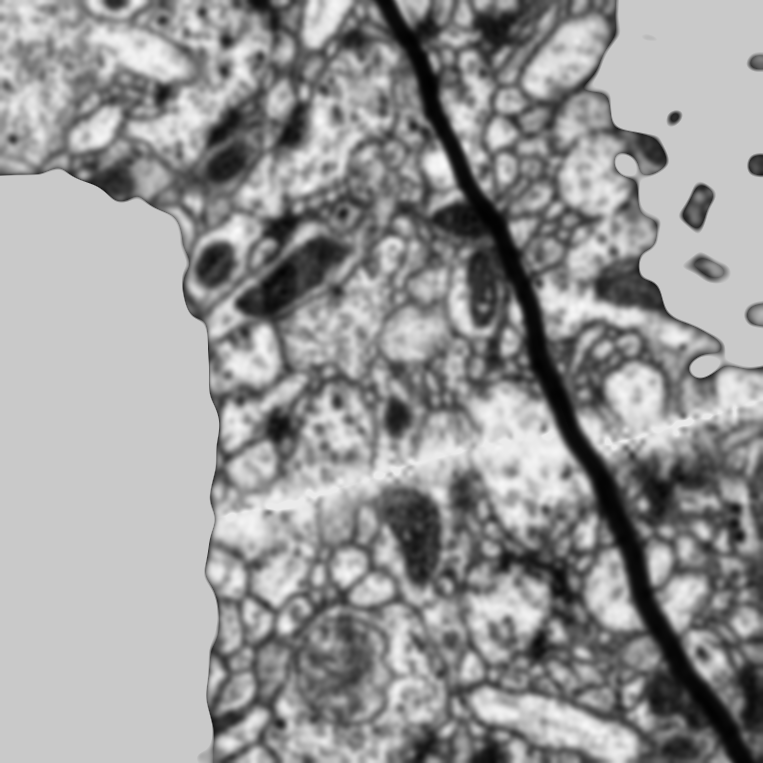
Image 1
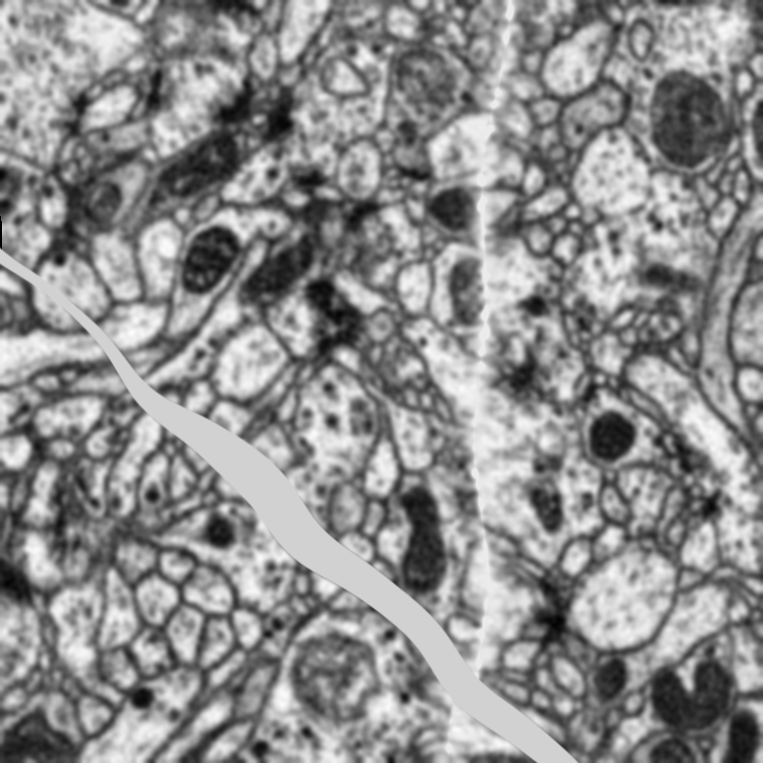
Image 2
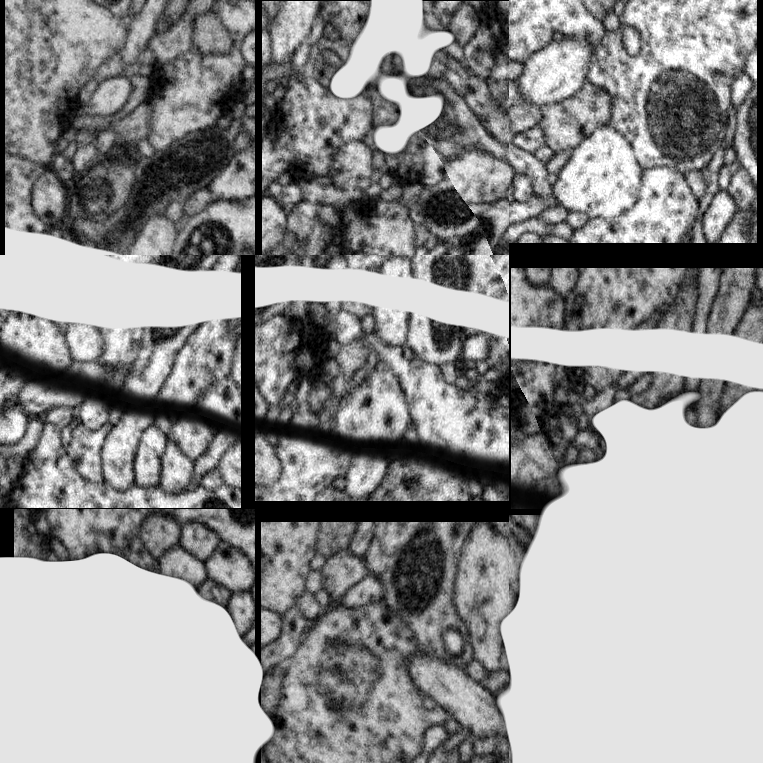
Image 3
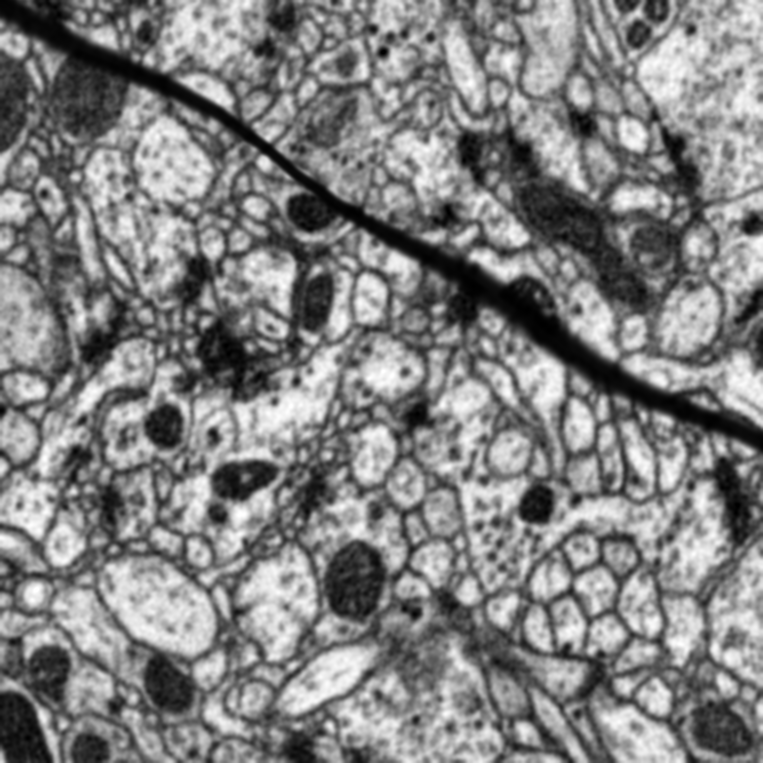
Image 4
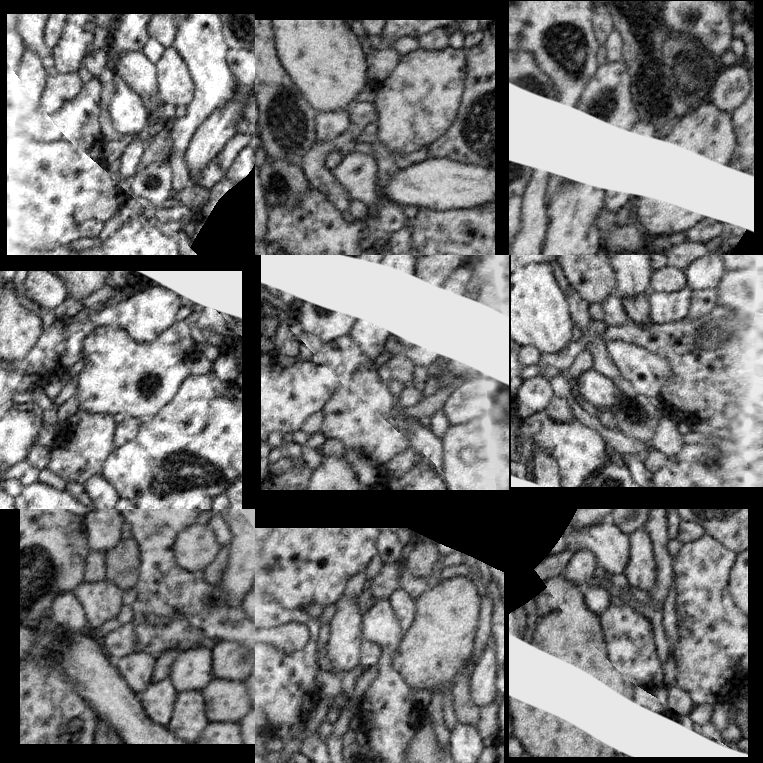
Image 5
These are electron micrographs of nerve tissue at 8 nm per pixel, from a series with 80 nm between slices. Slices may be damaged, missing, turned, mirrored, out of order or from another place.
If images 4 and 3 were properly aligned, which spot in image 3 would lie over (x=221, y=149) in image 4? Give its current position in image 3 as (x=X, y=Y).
(x=548, y=162)

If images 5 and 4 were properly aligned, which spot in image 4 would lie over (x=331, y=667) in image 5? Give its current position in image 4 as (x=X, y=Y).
(x=469, y=123)

